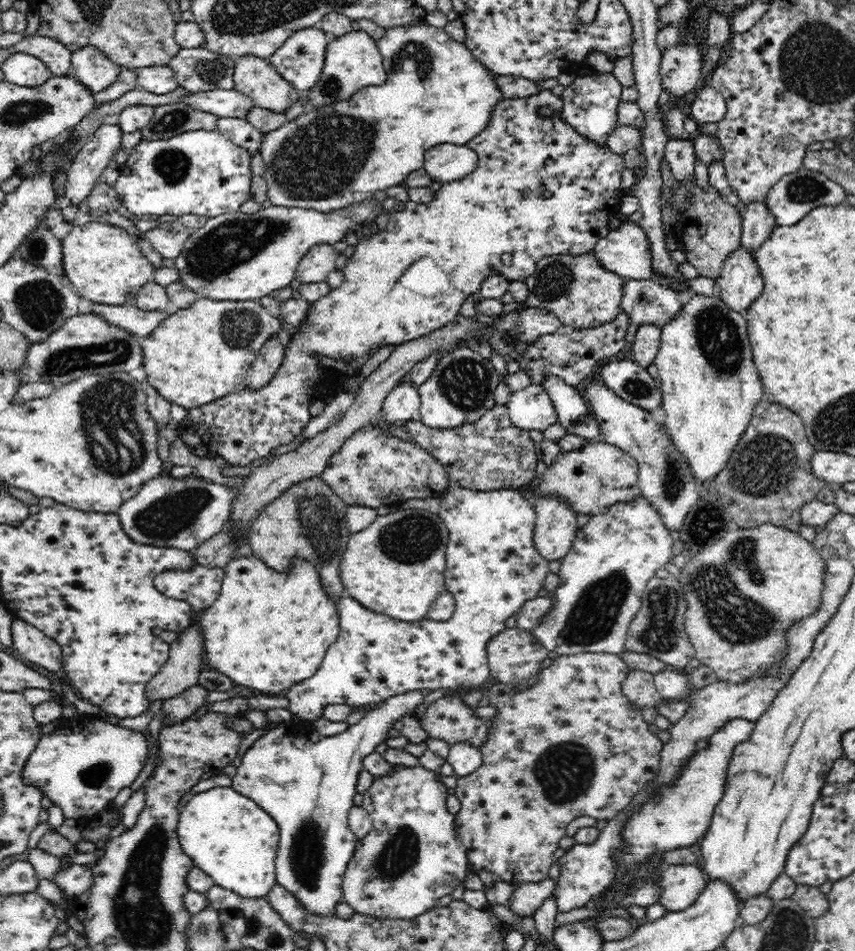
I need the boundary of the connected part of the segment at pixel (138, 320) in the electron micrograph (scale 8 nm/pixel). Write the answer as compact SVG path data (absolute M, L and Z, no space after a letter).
M94 304L92 313L104 317L108 323L116 325L138 338L147 337L168 316L167 311L144 311L133 304L108 306Z

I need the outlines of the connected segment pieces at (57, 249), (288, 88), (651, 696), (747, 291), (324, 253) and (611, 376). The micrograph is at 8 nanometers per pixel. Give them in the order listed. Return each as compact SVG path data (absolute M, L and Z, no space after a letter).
M40 224L18 250L12 254L14 260L24 260L43 267L53 275L65 276L62 244L48 227Z
M246 55L234 58L234 88L252 99L254 107L284 113L300 92L278 74L265 58Z
M629 671L622 683L627 700L642 710L662 703L662 698L655 687L653 673L646 671Z
M744 246L730 254L716 279L720 285L720 297L728 307L745 316L754 296L762 292L763 279L755 256Z
M317 244L302 258L295 279L301 284L325 282L328 273L336 270L337 257L332 245Z
M617 358L604 362L597 370L602 383L624 400L647 411L661 407L660 384L636 362Z

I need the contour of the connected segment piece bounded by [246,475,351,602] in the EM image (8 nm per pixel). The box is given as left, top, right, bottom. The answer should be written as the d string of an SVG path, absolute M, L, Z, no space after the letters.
M314 475L308 480L302 480L298 484L290 485L290 488L287 488L286 492L282 492L279 498L276 498L271 504L266 505L258 512L248 529L247 548L251 548L253 556L257 556L266 566L278 572L286 572L294 560L298 560L298 558L306 560L317 568L321 587L329 596L329 599L334 602L337 602L338 598L340 599L345 586L339 575L339 566L351 532L346 525L346 504L340 497L336 496L335 492L328 488L327 484L322 482L319 475Z

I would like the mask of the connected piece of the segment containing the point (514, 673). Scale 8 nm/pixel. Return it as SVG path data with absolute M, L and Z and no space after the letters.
M517 626L506 628L489 640L486 648L489 674L499 683L513 686L513 688L522 688L534 684L538 672L543 669L548 662L548 649L542 646L542 643L536 639L532 631L520 629Z

